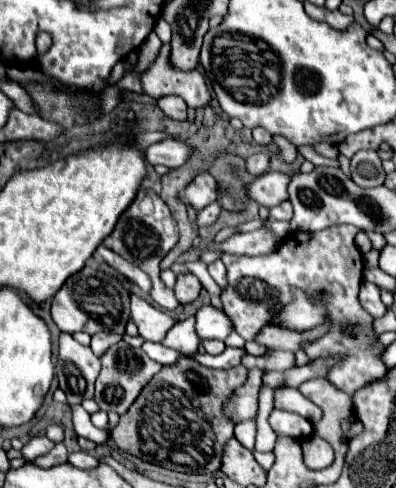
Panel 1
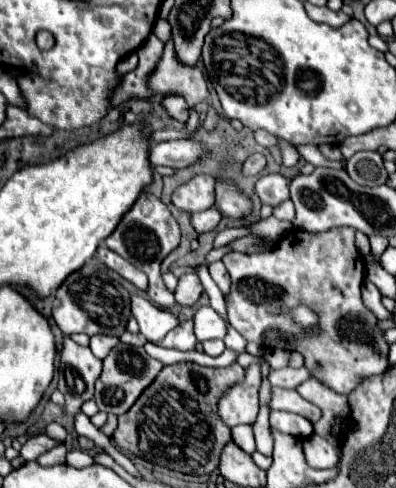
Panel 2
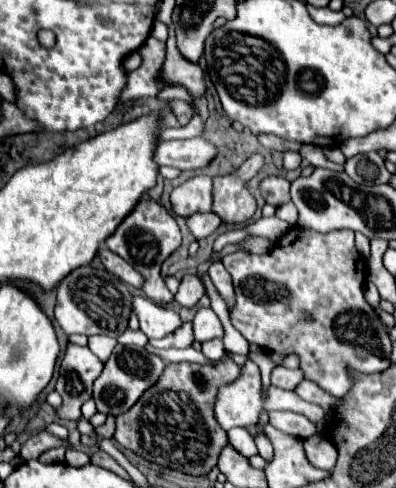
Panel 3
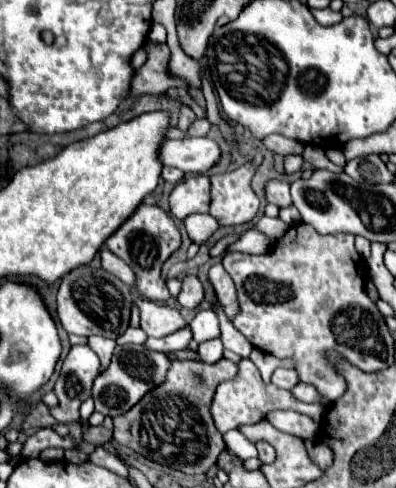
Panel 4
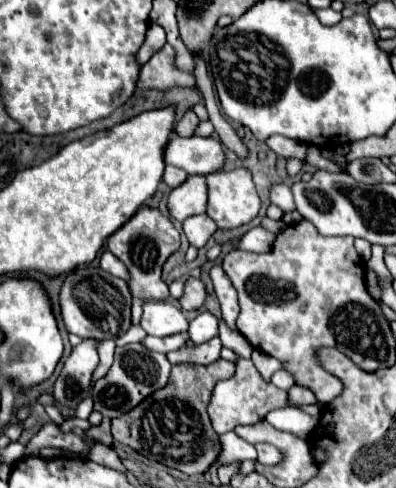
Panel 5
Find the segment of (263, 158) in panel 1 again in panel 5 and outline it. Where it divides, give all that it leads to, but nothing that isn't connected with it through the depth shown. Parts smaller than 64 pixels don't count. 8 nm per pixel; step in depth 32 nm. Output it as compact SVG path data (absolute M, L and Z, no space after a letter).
M236 168L232 172L216 172L206 176L208 184L208 204L206 204L206 214L218 224L220 230L230 230L244 226L252 222L258 216L260 210L260 198L256 192L256 186L252 182L252 174L246 168Z

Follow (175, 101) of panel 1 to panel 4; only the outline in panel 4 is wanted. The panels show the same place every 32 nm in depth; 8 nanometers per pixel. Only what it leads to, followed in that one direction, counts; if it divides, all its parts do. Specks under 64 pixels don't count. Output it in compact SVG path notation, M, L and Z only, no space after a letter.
M182 106L182 110L180 110L180 120L178 120L178 130L186 132L186 130L192 126L194 120L196 120L196 114L192 112L192 108Z

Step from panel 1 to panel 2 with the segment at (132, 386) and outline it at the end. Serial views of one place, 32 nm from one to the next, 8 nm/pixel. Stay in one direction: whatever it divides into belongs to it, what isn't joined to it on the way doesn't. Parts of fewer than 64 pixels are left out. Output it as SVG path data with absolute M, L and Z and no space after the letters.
M116 344L108 358L104 360L104 370L100 378L96 380L96 392L94 392L94 402L98 404L100 412L112 412L116 416L124 414L130 410L130 406L138 400L138 396L156 380L158 372L162 370L162 362L148 356L144 348L132 348L128 344Z

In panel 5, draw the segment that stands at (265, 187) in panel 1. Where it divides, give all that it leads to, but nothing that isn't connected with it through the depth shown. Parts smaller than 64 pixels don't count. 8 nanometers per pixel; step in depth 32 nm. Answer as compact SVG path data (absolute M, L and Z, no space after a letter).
M274 184L272 190L270 190L270 200L272 200L272 204L280 206L284 212L292 212L292 210L296 210L292 192L290 192L290 188L288 188L286 184Z

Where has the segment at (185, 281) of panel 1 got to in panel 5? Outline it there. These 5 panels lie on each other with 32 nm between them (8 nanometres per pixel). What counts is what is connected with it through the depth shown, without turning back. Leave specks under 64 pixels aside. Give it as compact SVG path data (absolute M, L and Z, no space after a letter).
M190 278L184 286L184 296L180 300L182 310L198 310L206 302L206 286L198 278Z

